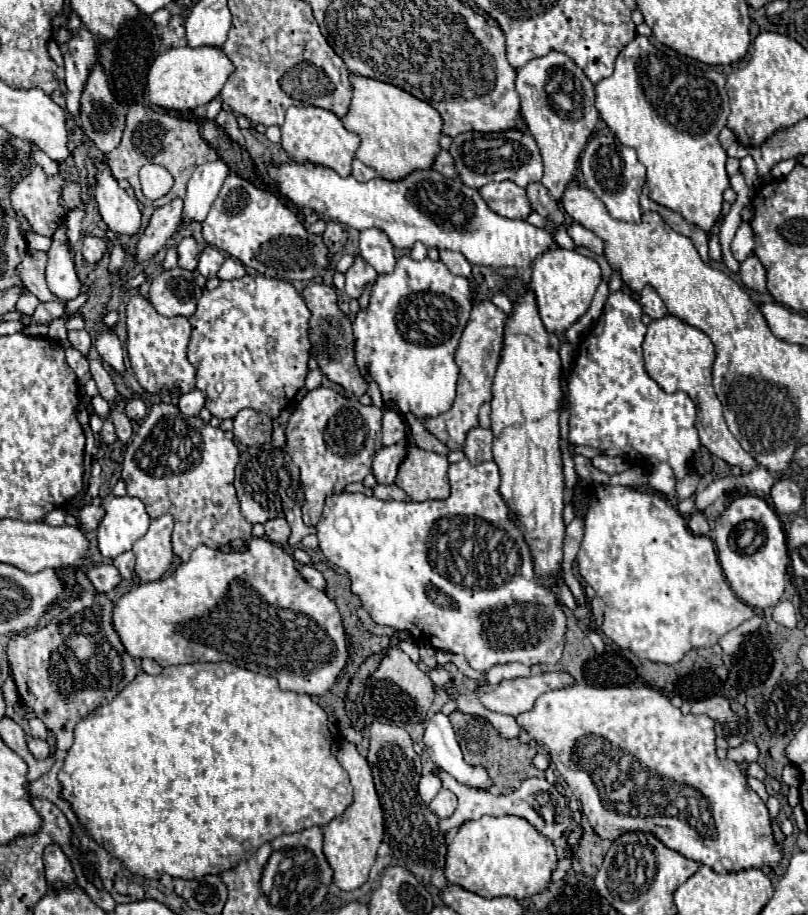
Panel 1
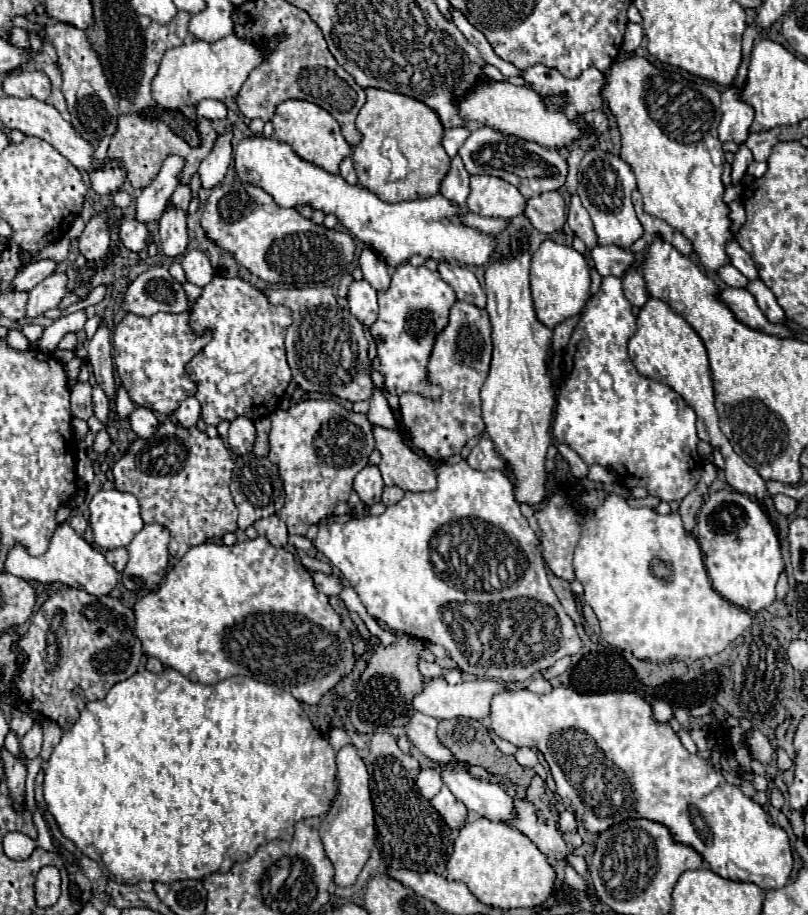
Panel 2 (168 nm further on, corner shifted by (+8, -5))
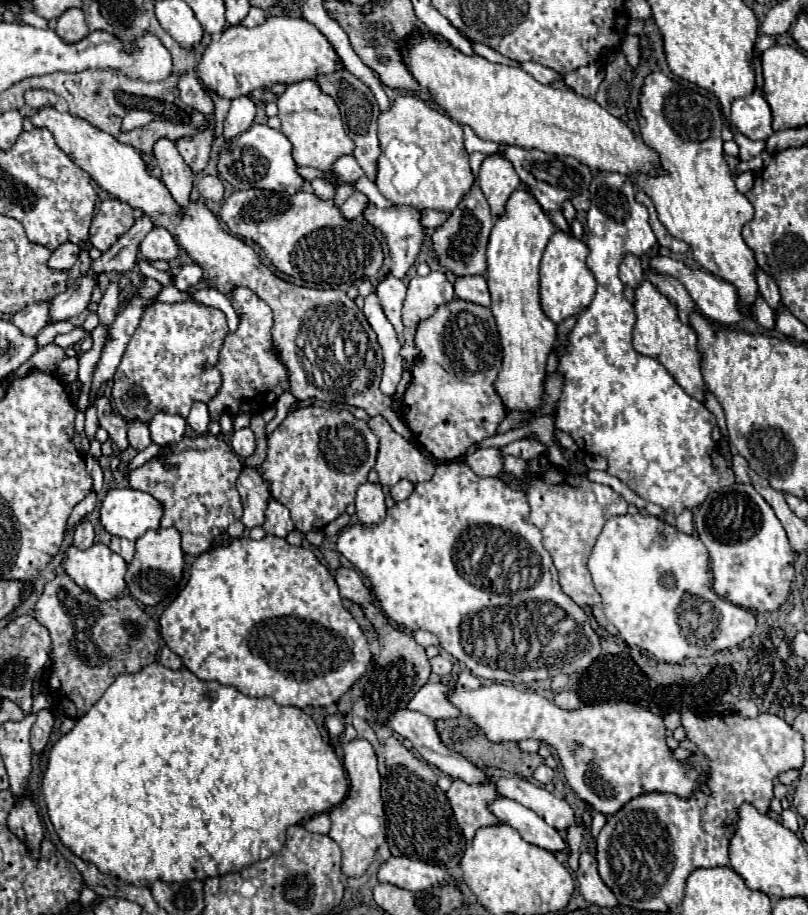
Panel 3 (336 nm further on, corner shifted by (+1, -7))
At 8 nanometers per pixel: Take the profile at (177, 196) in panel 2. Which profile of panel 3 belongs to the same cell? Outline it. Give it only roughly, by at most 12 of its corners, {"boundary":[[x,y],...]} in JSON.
{"boundary":[[216,176],[200,178],[200,198],[224,198],[224,186]]}

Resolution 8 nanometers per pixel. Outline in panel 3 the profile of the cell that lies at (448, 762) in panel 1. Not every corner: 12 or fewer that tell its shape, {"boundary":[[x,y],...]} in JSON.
{"boundary":[[494,798],[488,810],[530,844],[558,854],[556,828],[514,800]]}

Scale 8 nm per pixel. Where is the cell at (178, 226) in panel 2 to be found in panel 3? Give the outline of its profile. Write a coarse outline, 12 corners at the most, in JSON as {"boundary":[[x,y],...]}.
{"boundary":[[170,140],[154,144],[162,182],[180,206],[190,202],[194,176]]}

